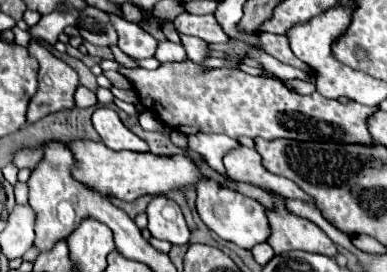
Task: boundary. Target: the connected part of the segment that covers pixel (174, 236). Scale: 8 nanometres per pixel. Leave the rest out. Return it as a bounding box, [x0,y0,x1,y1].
[145,195,189,245]

